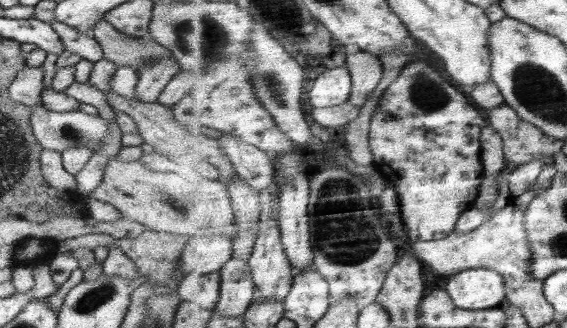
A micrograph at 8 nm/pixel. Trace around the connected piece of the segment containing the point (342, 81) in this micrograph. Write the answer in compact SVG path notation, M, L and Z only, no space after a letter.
M344 65L340 68L324 71L316 80L309 92L314 108L340 106L350 101L353 90L353 77L350 68Z

